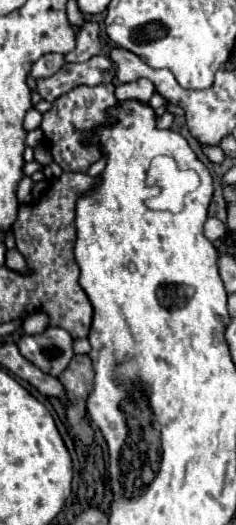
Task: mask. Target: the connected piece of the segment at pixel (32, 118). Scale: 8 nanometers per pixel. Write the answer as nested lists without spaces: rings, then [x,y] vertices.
[[[30,109],[26,113],[26,119],[24,119],[24,129],[26,131],[34,131],[40,127],[40,121],[42,121],[42,113],[38,113],[36,109]]]

